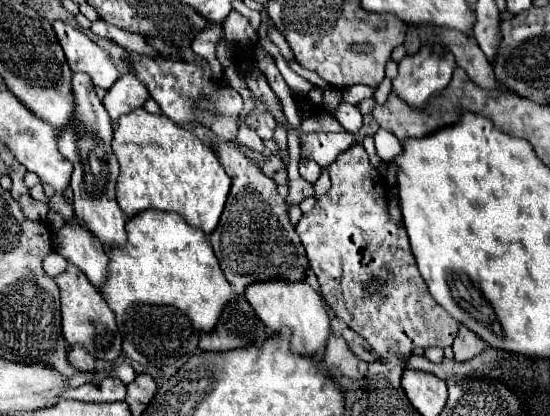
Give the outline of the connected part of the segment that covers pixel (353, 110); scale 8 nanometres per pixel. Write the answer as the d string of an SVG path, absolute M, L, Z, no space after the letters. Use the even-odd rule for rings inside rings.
M341 101L335 109L335 119L345 127L345 131L359 131L361 125L363 125L363 117L359 113L359 109L351 103L345 103Z

